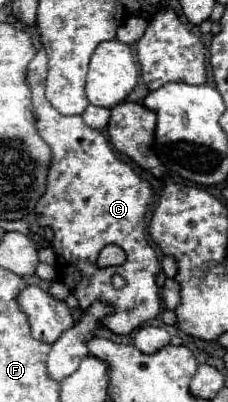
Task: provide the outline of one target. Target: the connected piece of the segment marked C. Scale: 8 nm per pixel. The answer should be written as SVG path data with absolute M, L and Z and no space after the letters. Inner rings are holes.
M40 49L28 65L26 79L32 91L36 129L52 147L52 165L48 171L48 189L36 205L36 221L40 227L52 227L58 277L64 285L68 285L72 295L78 297L80 309L90 307L90 303L98 299L114 303L118 311L108 315L102 323L112 333L130 335L142 323L152 321L162 307L160 287L156 283L160 263L146 233L146 213L152 203L152 185L136 175L136 171L118 157L104 133L88 127L82 115L66 117L52 107L44 95L46 73L48 57L46 51ZM110 243L124 249L126 263L120 267L100 269L96 265L98 253ZM116 273L126 279L122 289L112 285L112 275Z

